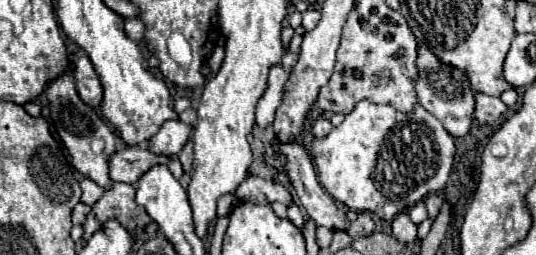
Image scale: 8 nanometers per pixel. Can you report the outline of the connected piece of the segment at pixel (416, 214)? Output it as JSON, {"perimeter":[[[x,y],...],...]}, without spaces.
{"perimeter":[[[424,200],[416,202],[416,204],[408,210],[408,216],[410,216],[410,218],[412,218],[412,222],[416,222],[416,224],[420,224],[422,220],[426,220],[426,218],[428,218],[428,210],[426,210]]]}

